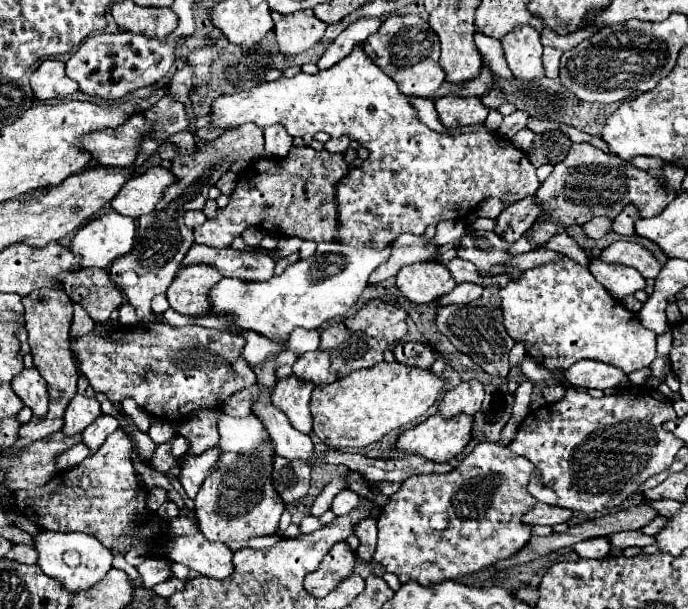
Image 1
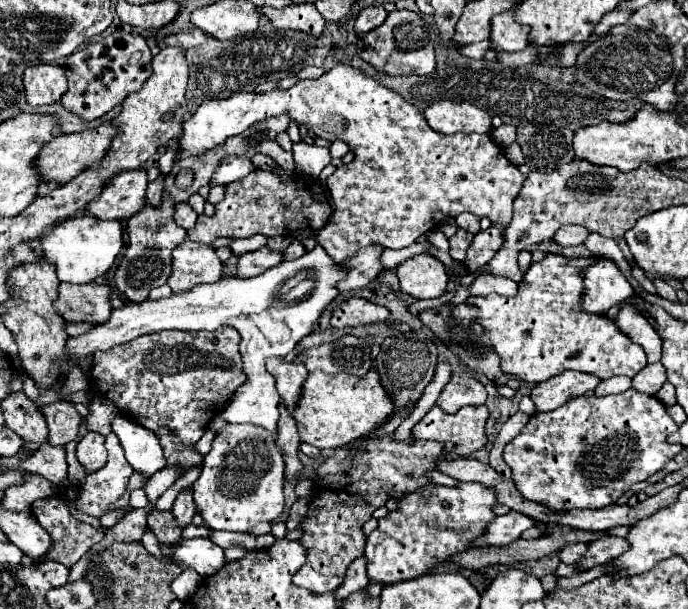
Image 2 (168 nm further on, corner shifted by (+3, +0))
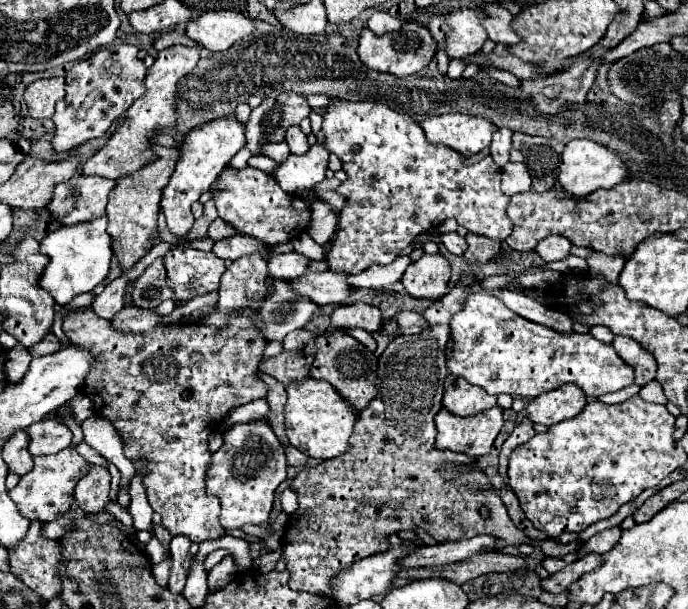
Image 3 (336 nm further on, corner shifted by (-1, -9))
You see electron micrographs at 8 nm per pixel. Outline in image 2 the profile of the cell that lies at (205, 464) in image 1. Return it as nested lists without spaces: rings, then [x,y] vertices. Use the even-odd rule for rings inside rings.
[[[186,487],[178,493],[178,497],[174,501],[174,507],[172,507],[172,513],[174,513],[180,527],[186,527],[192,521],[194,513],[196,513],[194,499],[192,499],[192,487]]]

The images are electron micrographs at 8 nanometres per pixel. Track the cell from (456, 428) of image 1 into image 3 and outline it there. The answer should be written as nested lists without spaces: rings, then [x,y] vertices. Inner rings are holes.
[[[494,406],[476,416],[456,416],[444,408],[436,416],[436,446],[464,452],[472,458],[480,458],[490,452],[500,428],[504,424],[502,408]]]

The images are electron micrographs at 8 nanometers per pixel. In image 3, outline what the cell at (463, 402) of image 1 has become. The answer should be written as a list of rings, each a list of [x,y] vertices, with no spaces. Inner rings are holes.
[[[448,374],[444,382],[444,408],[458,416],[472,416],[496,404],[496,396],[486,394],[482,388]]]

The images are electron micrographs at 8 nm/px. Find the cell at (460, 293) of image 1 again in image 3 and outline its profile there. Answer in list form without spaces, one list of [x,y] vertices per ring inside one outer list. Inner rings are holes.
[[[498,290],[496,296],[516,314],[520,314],[522,318],[542,324],[542,326],[550,326],[552,330],[562,330],[562,334],[574,334],[572,322],[570,318],[566,318],[564,312],[558,312],[550,306],[540,304],[536,298],[526,296],[522,292],[512,292],[512,290]]]

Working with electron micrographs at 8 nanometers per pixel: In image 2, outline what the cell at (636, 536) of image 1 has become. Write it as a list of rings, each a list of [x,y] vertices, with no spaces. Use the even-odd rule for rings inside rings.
[[[602,537],[598,541],[588,543],[588,551],[586,555],[578,561],[580,569],[590,569],[598,563],[606,563],[610,559],[620,557],[622,553],[626,553],[626,549],[630,549],[630,543],[624,537]]]

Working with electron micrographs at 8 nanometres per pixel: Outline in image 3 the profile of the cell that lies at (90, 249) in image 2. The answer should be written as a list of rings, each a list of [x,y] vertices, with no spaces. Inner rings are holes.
[[[102,216],[98,220],[80,222],[74,226],[60,226],[58,230],[44,236],[40,242],[40,252],[50,258],[44,266],[38,286],[46,290],[56,304],[64,306],[74,296],[94,290],[106,276],[112,260],[112,238],[106,234],[108,220]]]

